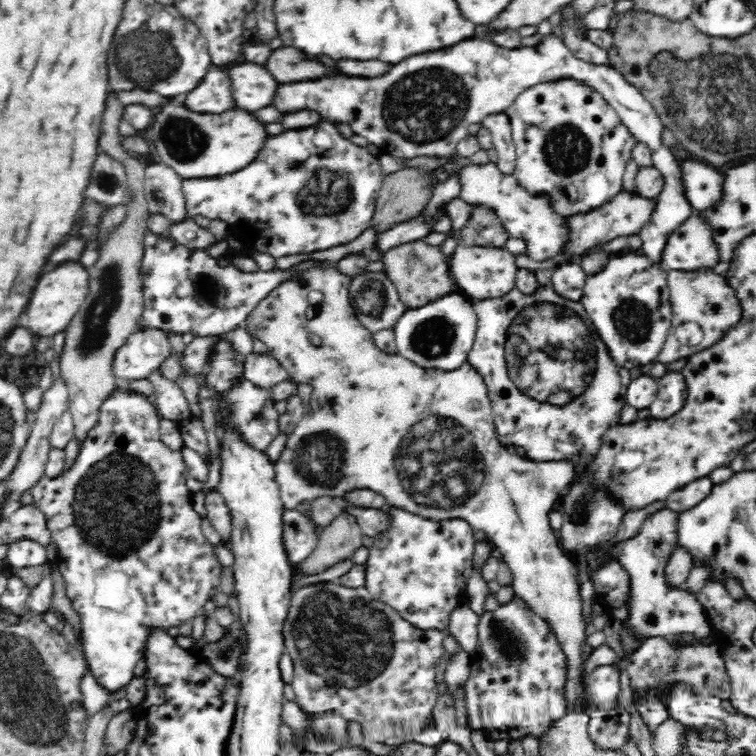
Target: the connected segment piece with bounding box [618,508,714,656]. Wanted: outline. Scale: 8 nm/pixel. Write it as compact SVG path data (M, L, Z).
M666 508L651 514L640 526L638 534L618 543L621 546L618 561L628 571L631 578L629 594L631 606L629 608L630 628L623 628L622 630L622 641L624 641L624 647L626 647L626 656L630 655L647 637L669 638L680 634L690 634L697 640L714 636L714 629L712 629L706 609L701 605L701 602L698 602L698 599L692 593L688 593L682 588L672 588L666 585L664 566L668 564L670 555L674 551L676 530L678 530L678 527L676 527L676 513Z

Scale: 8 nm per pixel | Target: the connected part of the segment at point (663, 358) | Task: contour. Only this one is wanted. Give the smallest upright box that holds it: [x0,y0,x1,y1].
[656,268,742,363]

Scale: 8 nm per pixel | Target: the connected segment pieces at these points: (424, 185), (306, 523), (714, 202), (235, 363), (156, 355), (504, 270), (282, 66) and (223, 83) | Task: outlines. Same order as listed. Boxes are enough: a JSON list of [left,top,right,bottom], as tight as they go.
[[372,168,433,234],[283,509,319,564],[682,160,726,215],[205,338,243,393],[112,329,175,381],[448,239,518,300],[266,46,332,82],[182,68,238,114]]

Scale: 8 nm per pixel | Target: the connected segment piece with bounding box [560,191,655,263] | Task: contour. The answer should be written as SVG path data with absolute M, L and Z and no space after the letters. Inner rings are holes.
M624 191L593 212L568 217L565 223L567 224L567 232L564 236L566 242L562 242L560 252L566 252L570 258L576 259L562 263L580 262L580 256L586 254L590 248L600 248L618 236L638 235L640 228L650 220L650 216L654 213L654 204L655 201L641 198L635 192Z

